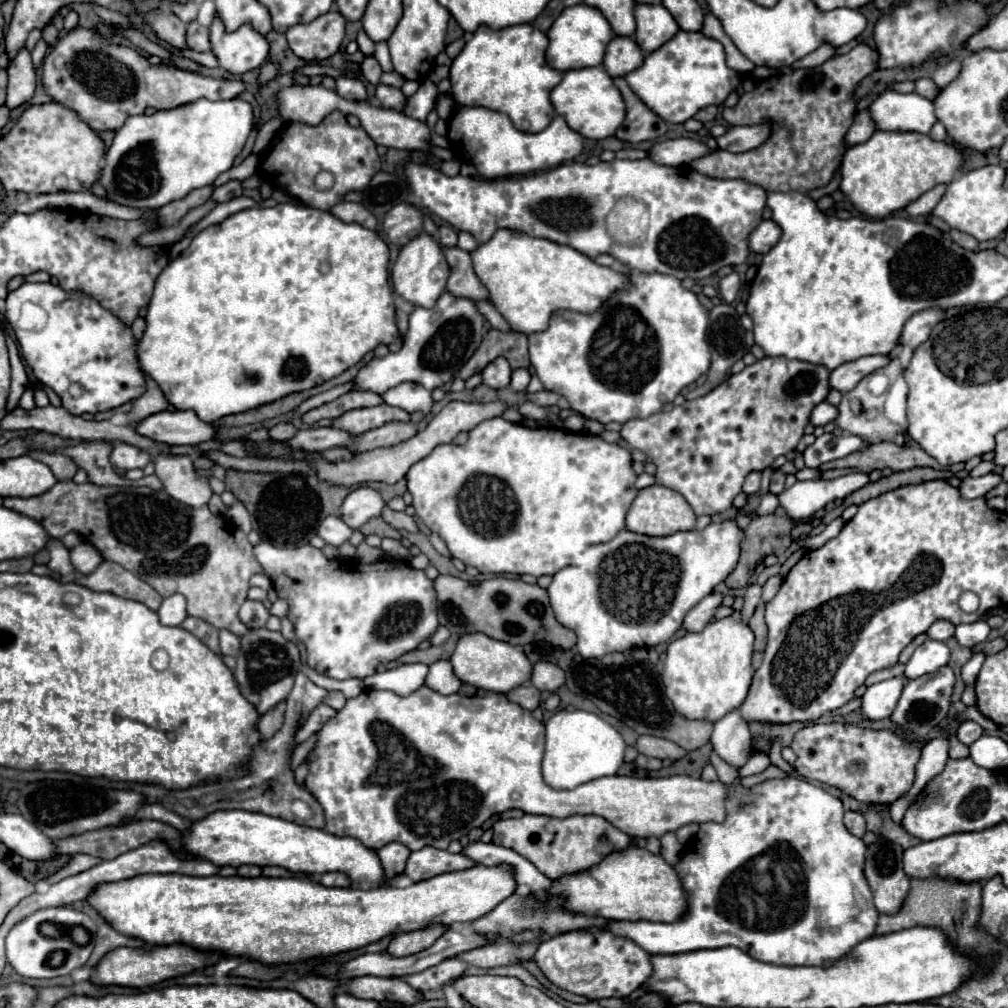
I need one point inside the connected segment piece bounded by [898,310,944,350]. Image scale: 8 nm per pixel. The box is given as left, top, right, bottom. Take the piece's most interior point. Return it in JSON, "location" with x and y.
{"location":[916,330]}

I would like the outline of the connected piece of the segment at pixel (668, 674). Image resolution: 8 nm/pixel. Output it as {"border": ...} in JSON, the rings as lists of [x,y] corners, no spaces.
{"border":[[[734,618],[710,622],[702,632],[684,634],[668,644],[662,668],[664,692],[674,704],[676,712],[688,720],[716,722],[732,710],[738,710],[748,694],[752,668],[754,634]]]}

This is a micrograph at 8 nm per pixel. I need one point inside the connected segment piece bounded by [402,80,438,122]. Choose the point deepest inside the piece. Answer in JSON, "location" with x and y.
{"location":[418,106]}

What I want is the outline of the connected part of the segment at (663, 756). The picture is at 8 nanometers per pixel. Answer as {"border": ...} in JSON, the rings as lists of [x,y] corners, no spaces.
{"border":[[[640,736],[636,742],[636,748],[640,754],[654,756],[660,760],[672,760],[672,762],[676,762],[688,754],[678,744],[664,740],[664,738],[654,738],[654,736]]]}

